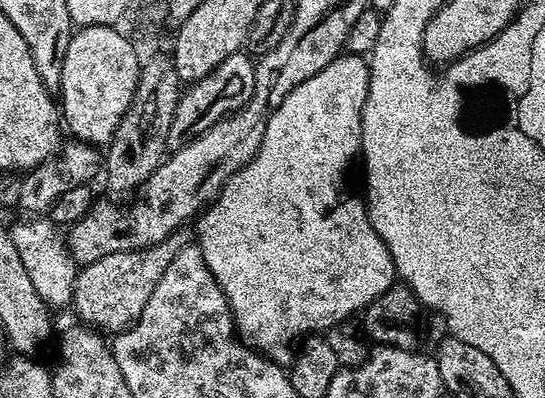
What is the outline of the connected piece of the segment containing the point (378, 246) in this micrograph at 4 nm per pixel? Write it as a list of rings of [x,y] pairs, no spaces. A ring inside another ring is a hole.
[[[343,53],[338,59],[325,65],[325,69],[321,69],[321,73],[313,76],[311,81],[301,81],[301,85],[297,85],[293,89],[293,93],[289,93],[289,97],[285,97],[285,101],[281,101],[278,112],[268,119],[267,132],[263,138],[263,144],[259,147],[258,155],[247,164],[244,170],[236,171],[234,175],[230,176],[229,185],[224,186],[223,190],[219,192],[219,198],[202,212],[201,218],[198,220],[198,222],[200,221],[199,231],[197,227],[198,249],[203,255],[205,265],[211,270],[213,277],[219,282],[229,301],[231,314],[235,316],[238,334],[248,347],[267,356],[272,363],[290,364],[293,358],[293,344],[296,341],[302,340],[308,335],[326,333],[340,323],[348,322],[354,311],[356,313],[362,312],[374,299],[381,297],[381,293],[396,286],[395,262],[391,259],[385,241],[379,236],[377,229],[373,229],[366,206],[360,200],[358,203],[357,200],[350,199],[345,195],[339,203],[339,209],[335,211],[335,195],[339,195],[343,191],[343,174],[347,171],[347,162],[354,155],[356,158],[361,151],[363,106],[369,93],[370,80],[371,69],[368,60],[362,55]]]

